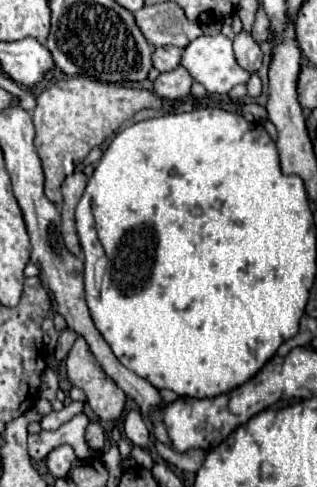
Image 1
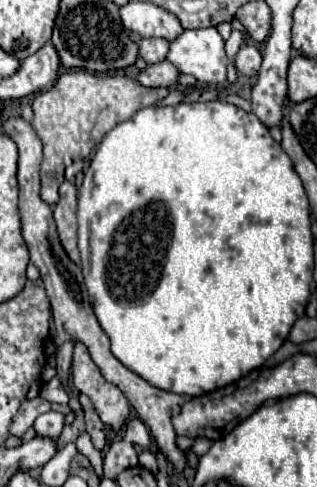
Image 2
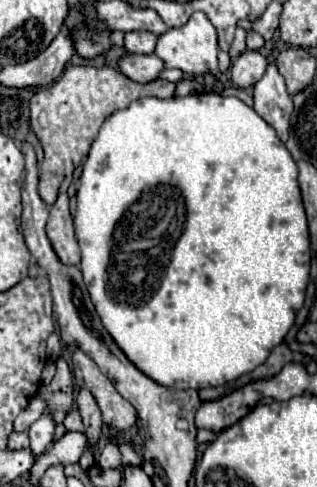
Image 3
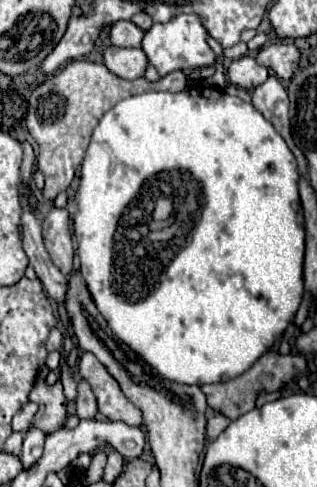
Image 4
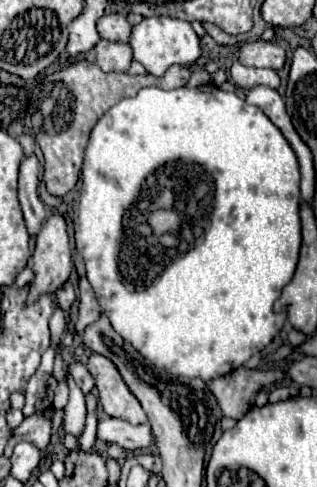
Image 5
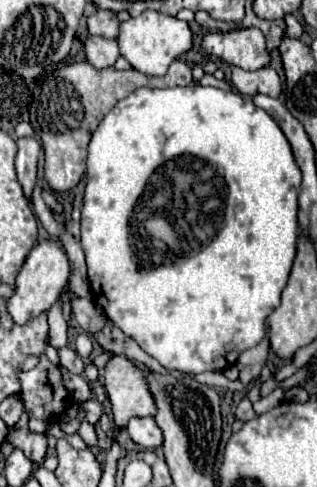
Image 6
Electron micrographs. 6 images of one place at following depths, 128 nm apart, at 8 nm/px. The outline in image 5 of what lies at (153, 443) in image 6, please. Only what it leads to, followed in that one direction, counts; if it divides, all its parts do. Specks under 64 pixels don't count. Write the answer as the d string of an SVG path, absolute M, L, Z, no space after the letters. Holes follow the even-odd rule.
M104 418L98 424L98 438L104 442L116 442L126 450L148 448L154 440L150 424L128 424L118 418Z

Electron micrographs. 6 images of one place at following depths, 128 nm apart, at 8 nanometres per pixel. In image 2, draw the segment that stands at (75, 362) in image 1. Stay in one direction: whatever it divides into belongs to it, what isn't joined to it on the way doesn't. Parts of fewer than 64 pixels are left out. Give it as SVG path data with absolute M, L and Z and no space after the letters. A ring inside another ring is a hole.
M80 342L74 346L72 382L82 394L92 400L100 420L106 426L110 426L112 430L120 430L126 424L130 414L130 404L126 396L100 374L86 346Z

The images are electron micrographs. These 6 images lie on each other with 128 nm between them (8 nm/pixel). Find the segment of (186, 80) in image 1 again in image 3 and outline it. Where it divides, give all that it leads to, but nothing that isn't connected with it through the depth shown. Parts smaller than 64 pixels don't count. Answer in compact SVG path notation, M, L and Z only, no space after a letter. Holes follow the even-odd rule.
M124 54L118 58L118 70L134 82L152 82L162 68L164 62L154 54Z

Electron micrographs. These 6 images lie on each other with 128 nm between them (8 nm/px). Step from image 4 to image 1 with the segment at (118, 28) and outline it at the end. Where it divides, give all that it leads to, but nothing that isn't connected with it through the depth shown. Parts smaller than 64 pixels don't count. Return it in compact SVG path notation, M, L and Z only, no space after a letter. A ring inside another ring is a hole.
M164 46L164 48L154 48L152 52L152 64L158 72L172 70L180 64L180 48L176 46Z

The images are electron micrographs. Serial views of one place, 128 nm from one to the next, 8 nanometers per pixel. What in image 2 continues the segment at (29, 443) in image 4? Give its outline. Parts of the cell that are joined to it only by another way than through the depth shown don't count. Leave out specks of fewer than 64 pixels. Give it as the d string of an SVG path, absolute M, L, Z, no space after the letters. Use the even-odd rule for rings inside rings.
M46 412L36 418L34 430L38 436L48 436L48 438L58 438L64 428L64 414L60 412Z

